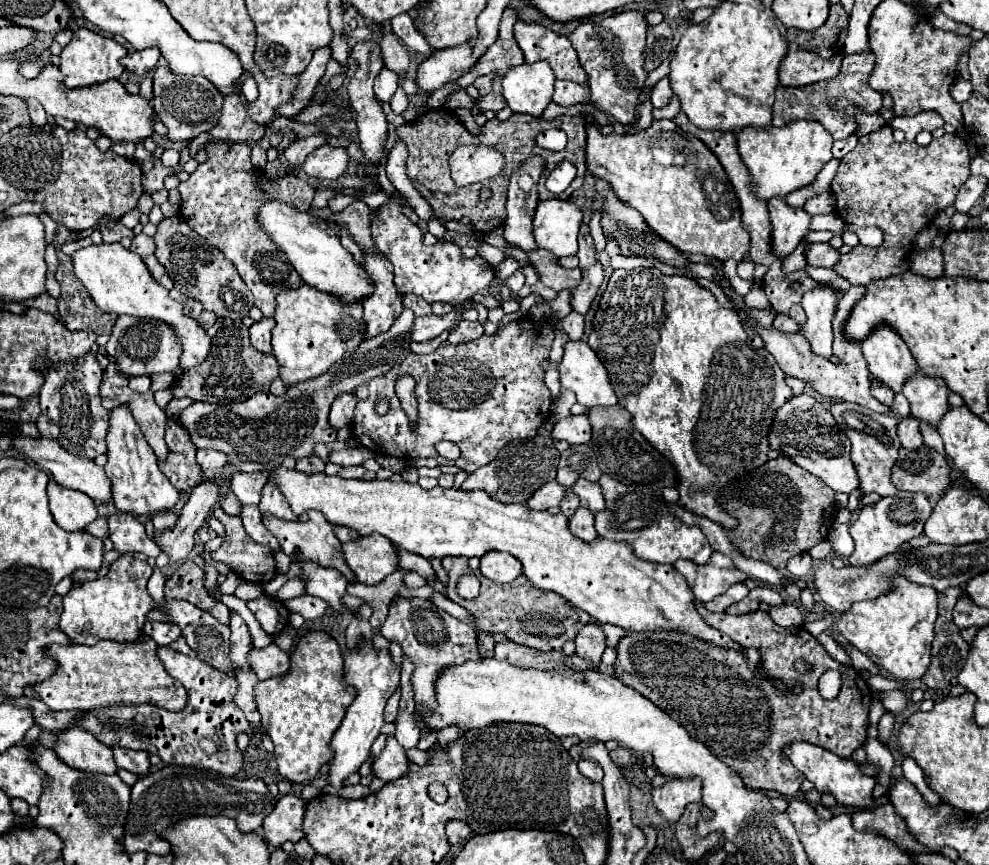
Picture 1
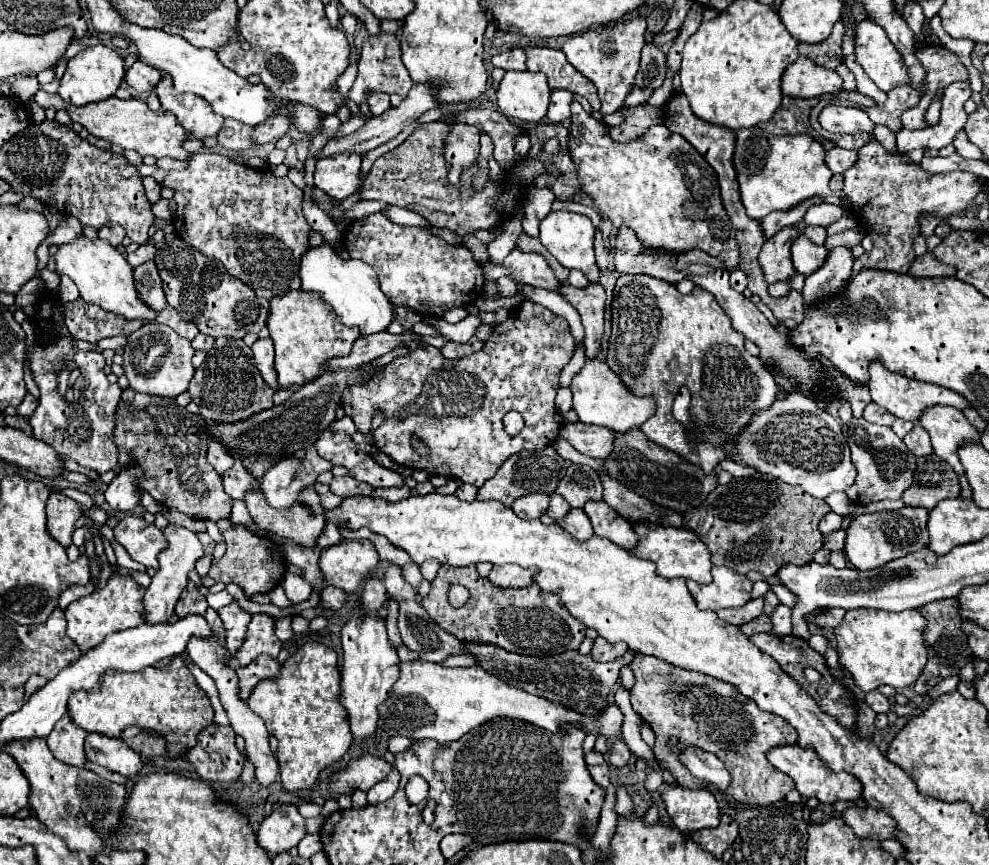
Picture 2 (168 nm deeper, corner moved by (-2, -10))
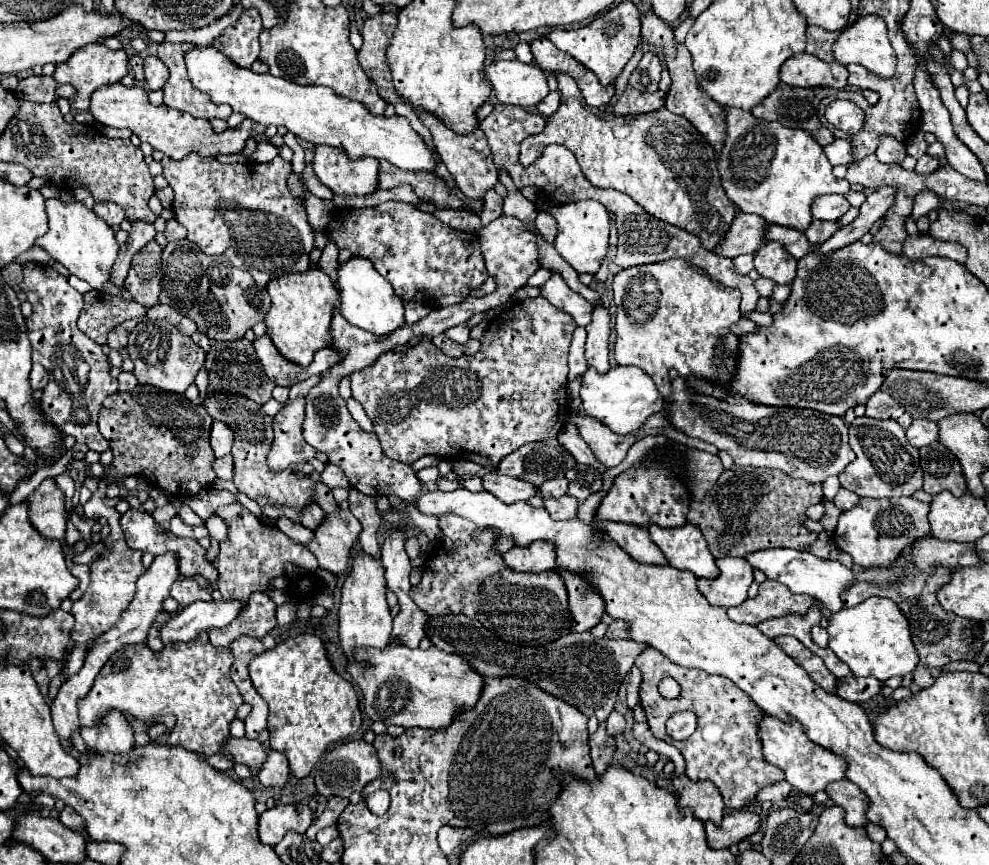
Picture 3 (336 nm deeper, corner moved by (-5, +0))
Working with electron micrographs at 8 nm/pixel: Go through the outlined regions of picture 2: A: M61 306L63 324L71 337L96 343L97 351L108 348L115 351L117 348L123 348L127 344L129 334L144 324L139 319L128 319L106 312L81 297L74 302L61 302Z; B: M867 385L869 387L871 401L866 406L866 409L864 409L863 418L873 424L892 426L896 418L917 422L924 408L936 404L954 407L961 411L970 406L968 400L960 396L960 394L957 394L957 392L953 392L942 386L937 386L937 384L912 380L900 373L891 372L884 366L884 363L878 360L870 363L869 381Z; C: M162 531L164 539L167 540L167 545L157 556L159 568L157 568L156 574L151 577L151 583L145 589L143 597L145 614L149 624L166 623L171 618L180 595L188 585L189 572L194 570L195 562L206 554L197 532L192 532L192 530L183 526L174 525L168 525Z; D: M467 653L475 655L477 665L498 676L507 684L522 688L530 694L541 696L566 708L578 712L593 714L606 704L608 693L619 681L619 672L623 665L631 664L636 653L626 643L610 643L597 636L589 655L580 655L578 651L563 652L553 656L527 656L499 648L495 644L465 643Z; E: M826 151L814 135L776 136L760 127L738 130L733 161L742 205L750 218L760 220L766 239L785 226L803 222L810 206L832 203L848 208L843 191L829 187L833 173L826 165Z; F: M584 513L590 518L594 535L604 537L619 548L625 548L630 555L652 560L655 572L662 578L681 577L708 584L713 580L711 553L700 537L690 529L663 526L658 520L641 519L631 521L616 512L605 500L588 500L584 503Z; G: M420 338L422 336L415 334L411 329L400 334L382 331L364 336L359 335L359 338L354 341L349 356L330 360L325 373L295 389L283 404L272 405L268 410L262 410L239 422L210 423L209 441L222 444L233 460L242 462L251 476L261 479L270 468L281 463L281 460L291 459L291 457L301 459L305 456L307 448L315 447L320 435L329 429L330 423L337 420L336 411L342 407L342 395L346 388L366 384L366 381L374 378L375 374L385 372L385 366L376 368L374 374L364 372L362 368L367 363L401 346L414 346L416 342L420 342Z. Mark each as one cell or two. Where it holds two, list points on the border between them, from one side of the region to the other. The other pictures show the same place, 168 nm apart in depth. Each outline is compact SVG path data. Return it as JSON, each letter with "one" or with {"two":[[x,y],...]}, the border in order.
{"A":{"two":[[126,337],[119,334],[104,337],[96,343]]},"B":{"two":[[871,401],[873,400],[878,403],[897,417]]},"C":"one","D":{"two":[[628,648],[620,657],[611,661],[596,661],[588,655]]},"E":{"two":[[825,202],[819,195],[814,195],[785,210],[769,211],[760,220]]},"F":{"two":[[631,521],[630,525],[636,536],[636,542],[629,551]]},"G":{"two":[[366,364],[346,367],[326,370]]}}

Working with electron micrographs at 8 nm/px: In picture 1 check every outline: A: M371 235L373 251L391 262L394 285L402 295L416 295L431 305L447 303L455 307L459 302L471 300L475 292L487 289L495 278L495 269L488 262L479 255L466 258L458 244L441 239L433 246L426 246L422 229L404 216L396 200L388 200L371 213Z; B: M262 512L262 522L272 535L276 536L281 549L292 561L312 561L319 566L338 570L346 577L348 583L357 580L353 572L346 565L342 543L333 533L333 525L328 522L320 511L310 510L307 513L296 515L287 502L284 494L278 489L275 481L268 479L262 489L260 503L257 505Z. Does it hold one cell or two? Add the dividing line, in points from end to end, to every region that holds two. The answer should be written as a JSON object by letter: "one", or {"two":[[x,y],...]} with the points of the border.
{"A":"one","B":{"two":[[262,512],[272,513],[285,520],[295,519],[297,515]]}}

